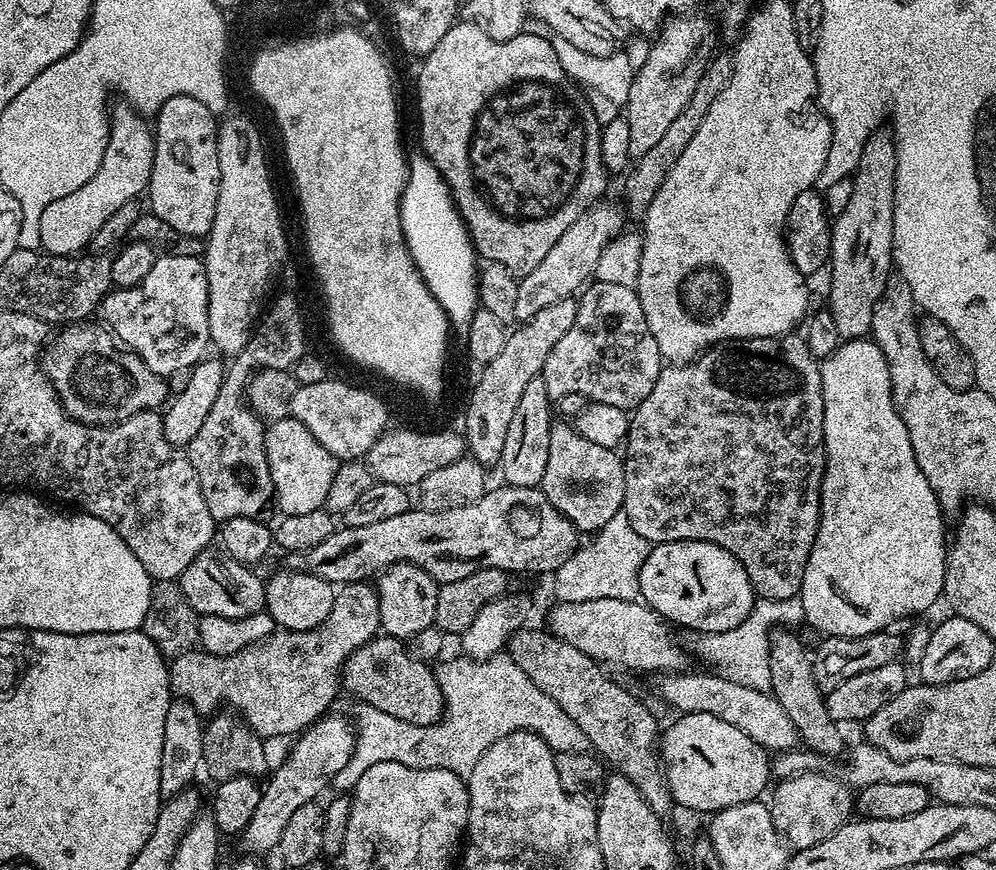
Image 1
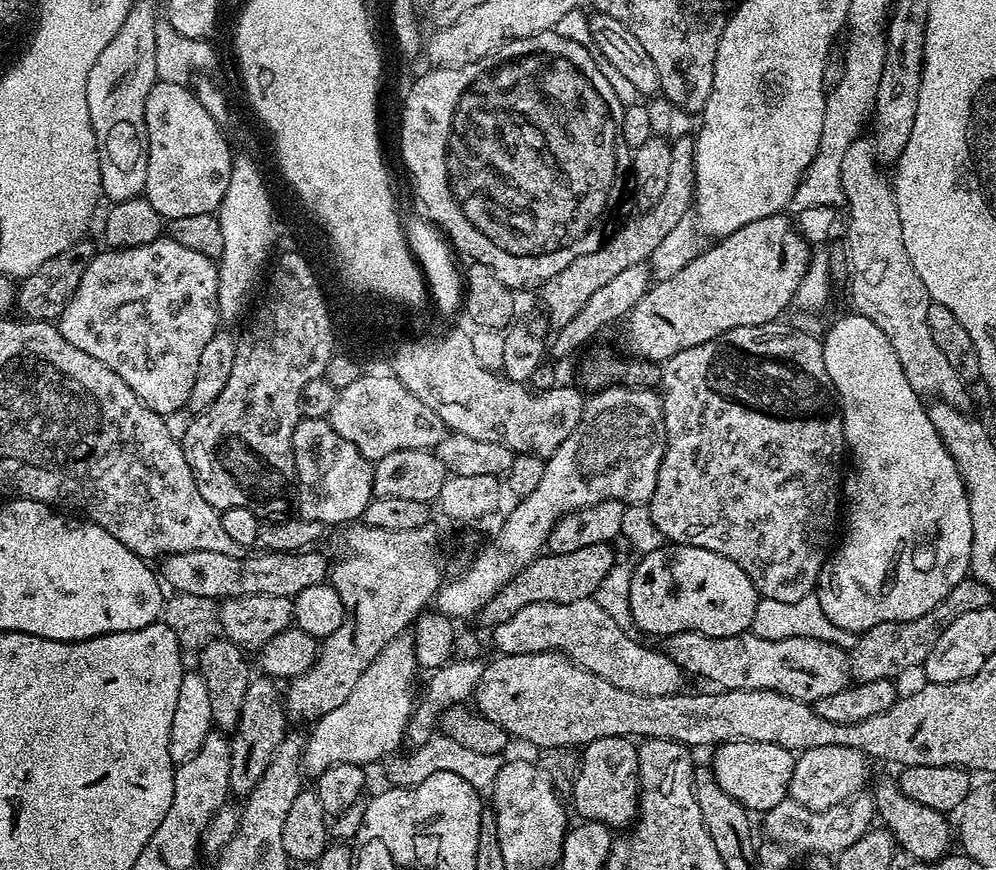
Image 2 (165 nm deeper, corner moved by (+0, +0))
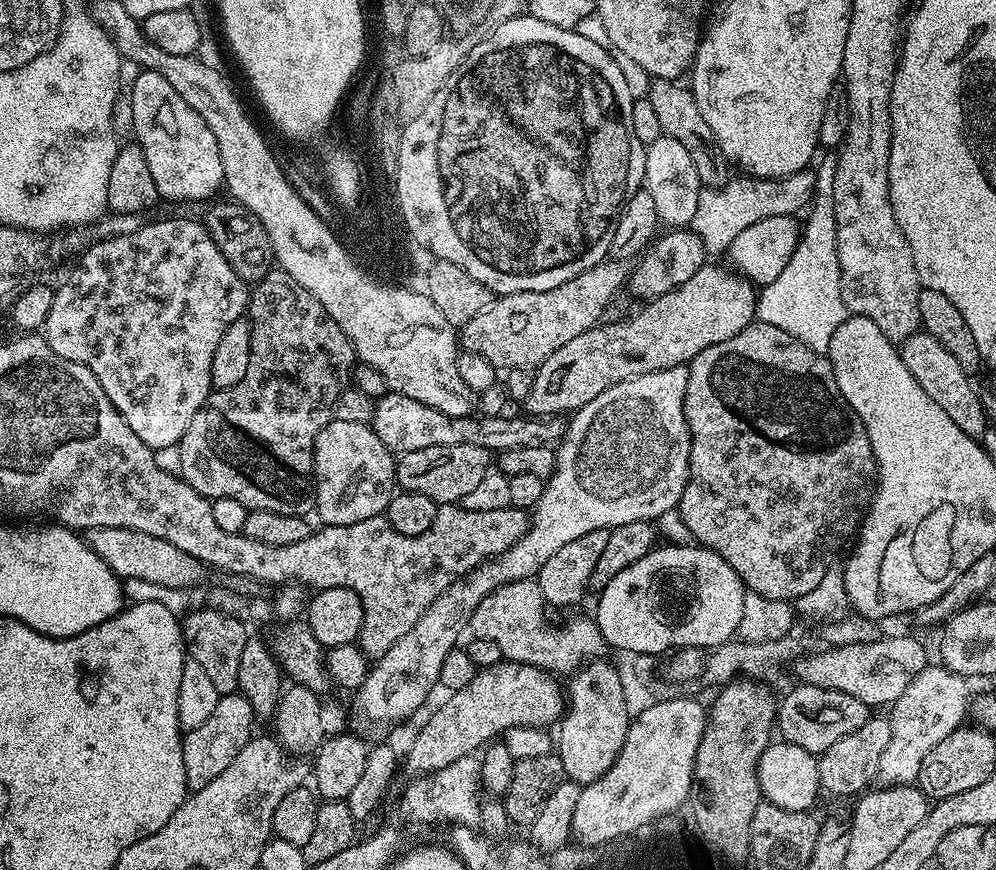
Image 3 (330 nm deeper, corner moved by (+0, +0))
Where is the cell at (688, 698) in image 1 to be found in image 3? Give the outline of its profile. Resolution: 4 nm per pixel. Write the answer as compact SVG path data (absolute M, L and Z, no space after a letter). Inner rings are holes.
M535 579L503 584L478 602L472 614L470 632L475 638L486 638L498 646L504 660L533 664L553 674L571 674L585 662L605 655L606 645L595 619L576 616L557 628L544 621L546 605Z

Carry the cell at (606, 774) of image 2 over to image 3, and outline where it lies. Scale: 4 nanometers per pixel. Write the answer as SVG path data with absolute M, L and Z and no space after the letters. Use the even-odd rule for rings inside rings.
M604 658L587 661L571 673L572 681L566 684L566 711L558 724L558 755L565 777L579 786L602 778L614 766L614 758L618 758L628 733L630 712L628 716L624 680L619 670L606 661Z

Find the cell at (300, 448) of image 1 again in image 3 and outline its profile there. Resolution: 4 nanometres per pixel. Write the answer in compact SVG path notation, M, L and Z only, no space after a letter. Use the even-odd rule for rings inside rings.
M335 418L327 424L318 434L318 438L314 442L314 479L316 482L316 502L314 505L315 515L320 515L319 523L324 526L350 526L354 522L366 522L366 518L374 518L375 516L384 516L388 510L390 498L397 491L396 482L396 462L397 457L389 450L386 445L378 438L371 424L363 424L362 422L342 422Z

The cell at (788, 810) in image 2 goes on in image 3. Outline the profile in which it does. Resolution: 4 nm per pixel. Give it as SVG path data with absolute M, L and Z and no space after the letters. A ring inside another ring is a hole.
M932 662L914 678L914 682L910 682L910 686L906 686L906 690L902 690L902 695L890 705L889 712L892 713L886 716L890 722L890 742L886 742L882 758L878 758L876 771L876 780L881 785L915 785L918 770L922 770L922 758L926 758L946 734L965 723L970 710L968 684L969 681L957 672L939 662Z

